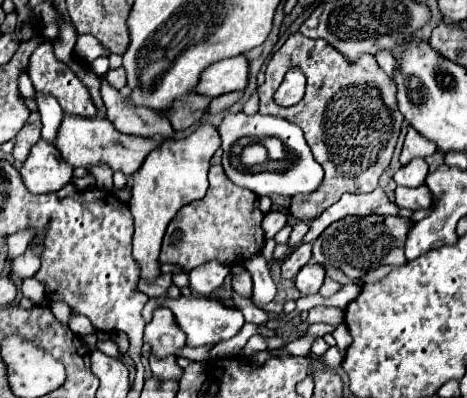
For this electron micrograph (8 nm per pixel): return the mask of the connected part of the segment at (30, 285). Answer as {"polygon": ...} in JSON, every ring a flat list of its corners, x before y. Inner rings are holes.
{"polygon":[[31,277,31,279,25,279,25,281,23,281,21,291,23,291,25,297,33,299,35,303,39,303,39,301,43,299,43,295,45,295,45,285,43,285,41,281,37,281,35,277]]}

